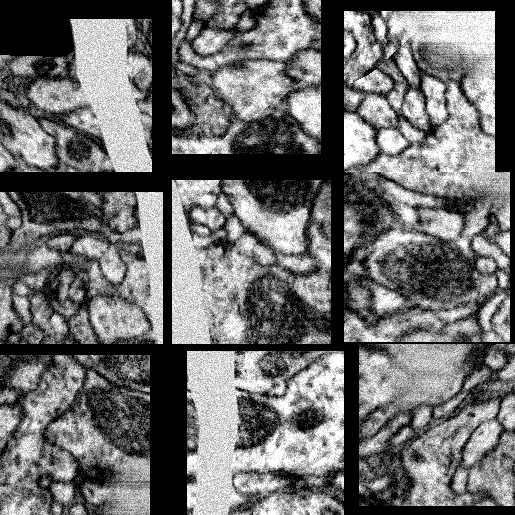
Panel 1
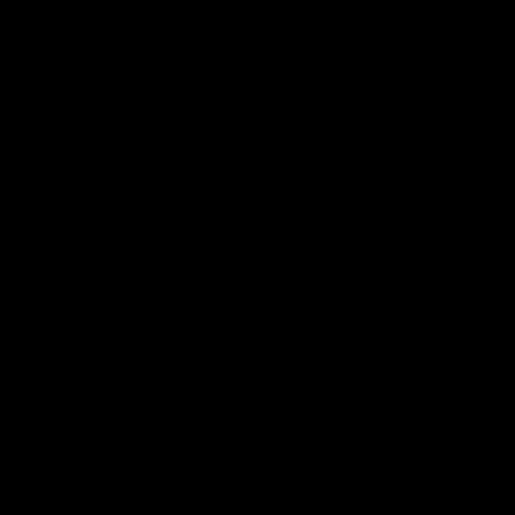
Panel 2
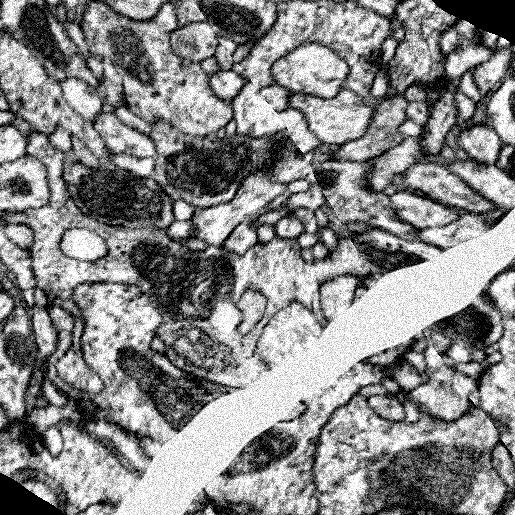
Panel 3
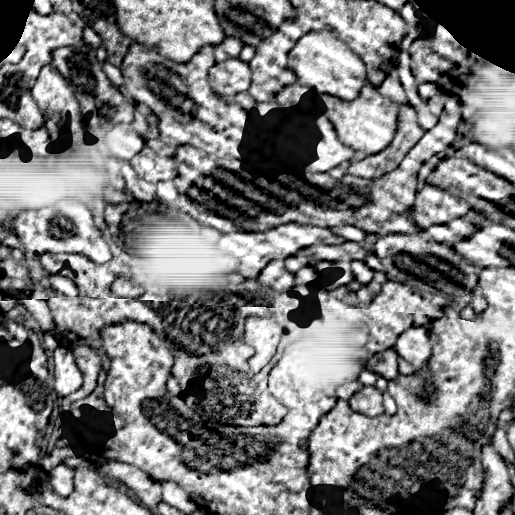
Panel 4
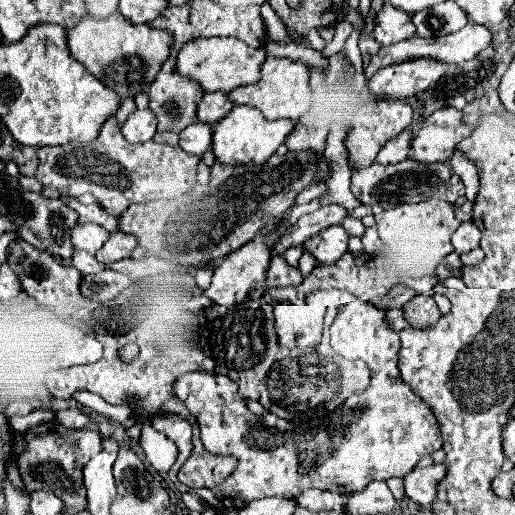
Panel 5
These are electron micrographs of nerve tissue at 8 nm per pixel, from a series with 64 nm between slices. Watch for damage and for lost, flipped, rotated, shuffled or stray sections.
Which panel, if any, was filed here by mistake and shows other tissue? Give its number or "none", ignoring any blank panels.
none

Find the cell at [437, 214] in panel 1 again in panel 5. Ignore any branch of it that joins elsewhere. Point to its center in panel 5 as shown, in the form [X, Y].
[119, 246]

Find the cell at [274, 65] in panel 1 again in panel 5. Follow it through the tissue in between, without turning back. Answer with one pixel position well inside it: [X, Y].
[284, 92]

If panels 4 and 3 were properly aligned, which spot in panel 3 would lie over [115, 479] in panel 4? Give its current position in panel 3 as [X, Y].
[101, 443]

